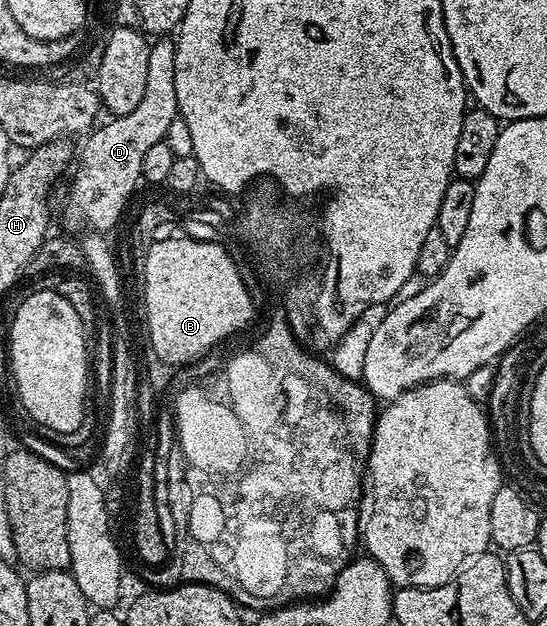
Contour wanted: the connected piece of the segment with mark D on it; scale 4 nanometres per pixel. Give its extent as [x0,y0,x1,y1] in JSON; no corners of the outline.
[66,36,180,232]

